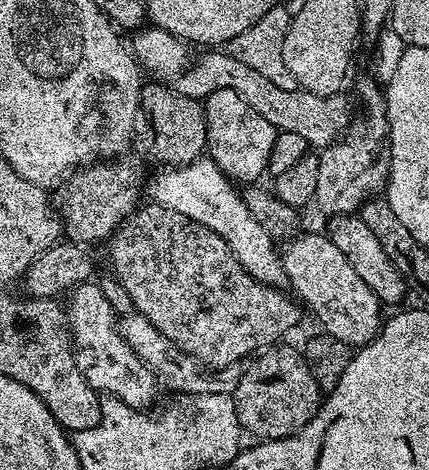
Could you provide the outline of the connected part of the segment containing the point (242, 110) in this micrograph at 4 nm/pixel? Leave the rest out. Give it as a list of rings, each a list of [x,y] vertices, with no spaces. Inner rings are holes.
[[[215,90],[215,94],[203,101],[206,116],[207,156],[214,160],[222,174],[241,186],[249,186],[269,170],[271,146],[275,146],[278,130],[263,118],[255,114],[235,90]]]

